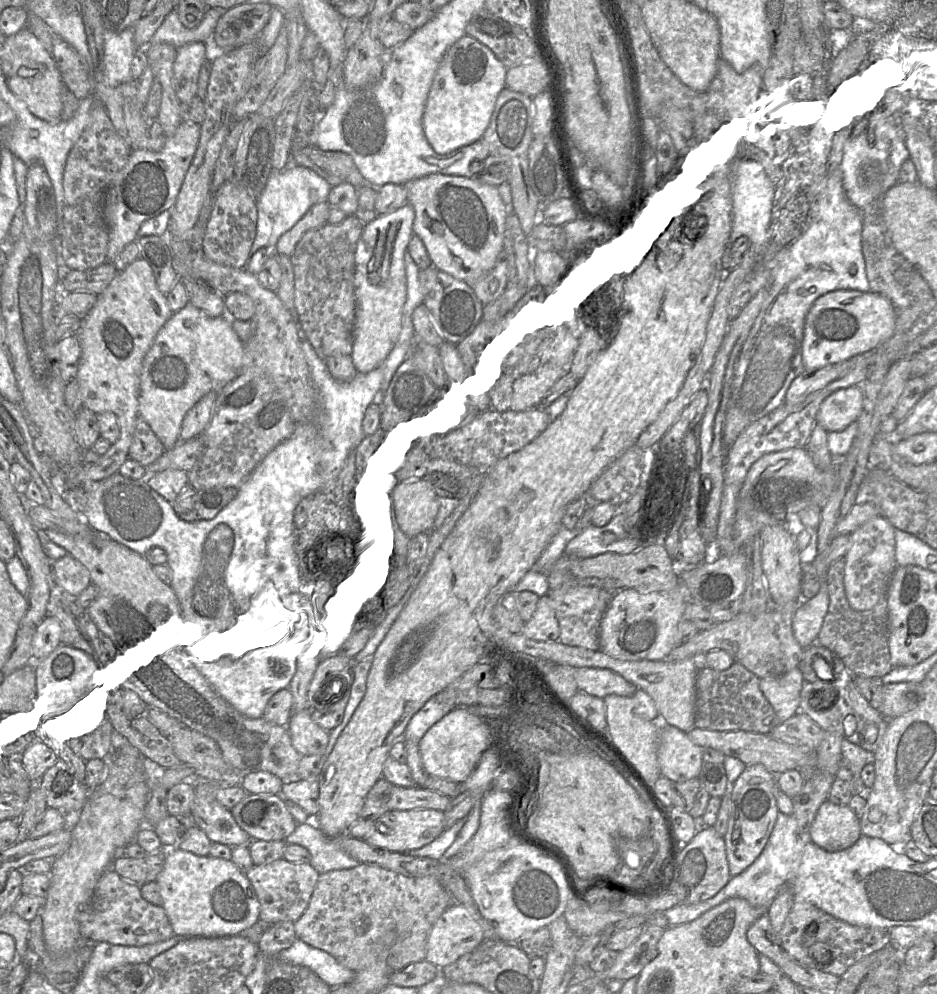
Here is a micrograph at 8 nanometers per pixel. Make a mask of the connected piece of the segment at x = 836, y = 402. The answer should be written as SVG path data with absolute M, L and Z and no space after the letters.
M860 387L841 389L823 401L815 420L828 433L841 432L857 421L862 406L863 395Z

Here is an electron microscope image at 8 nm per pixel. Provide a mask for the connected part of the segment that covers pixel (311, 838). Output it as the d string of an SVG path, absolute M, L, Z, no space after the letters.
M311 820L297 823L284 841L305 847L309 852L308 862L319 874L353 868L360 863L340 848L338 839L327 837Z

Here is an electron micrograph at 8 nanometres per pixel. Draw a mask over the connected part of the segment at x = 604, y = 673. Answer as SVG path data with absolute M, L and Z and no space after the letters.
M576 668L575 680L578 690L602 699L611 694L632 697L637 690L621 675L603 668Z

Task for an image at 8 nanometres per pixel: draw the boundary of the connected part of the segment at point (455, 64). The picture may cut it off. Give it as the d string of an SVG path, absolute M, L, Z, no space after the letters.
M464 35L446 51L430 87L422 124L425 137L439 155L451 155L482 138L497 98L506 87L508 68L484 44Z

